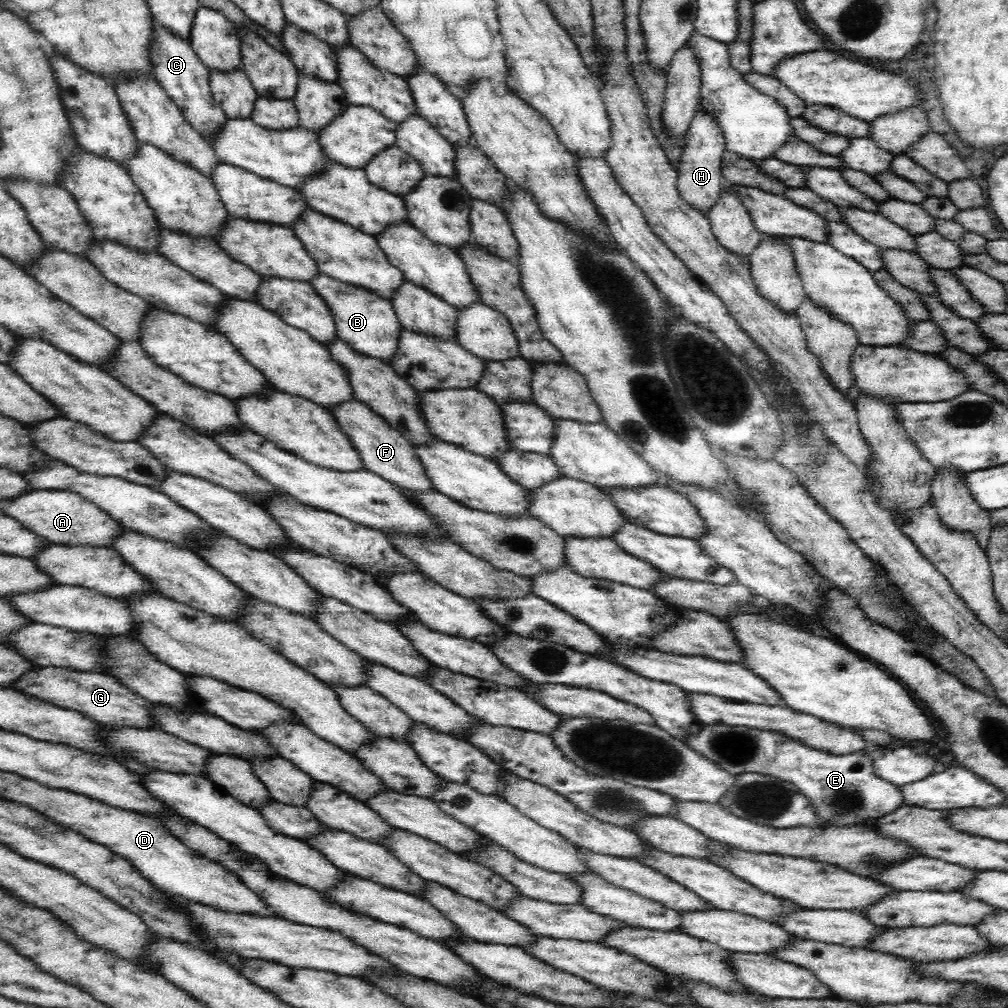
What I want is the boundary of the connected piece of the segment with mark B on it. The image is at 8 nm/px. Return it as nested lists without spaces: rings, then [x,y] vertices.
[[[322,273],[317,275],[311,286],[332,311],[339,340],[346,343],[357,354],[371,356],[391,366],[396,360],[398,335],[405,329],[402,328],[391,302],[379,298],[371,291],[351,286],[351,283],[339,282]]]

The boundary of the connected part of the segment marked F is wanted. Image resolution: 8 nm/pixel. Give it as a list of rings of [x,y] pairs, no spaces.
[[[352,398],[352,400],[349,400],[347,403],[337,404],[330,412],[333,415],[333,418],[336,419],[336,423],[340,425],[342,433],[346,434],[349,441],[354,445],[355,451],[366,471],[380,475],[384,480],[401,487],[404,491],[424,492],[435,490],[435,485],[433,485],[433,482],[430,481],[427,474],[425,474],[425,466],[421,464],[420,457],[417,456],[414,444],[409,443],[403,435],[398,431],[395,431],[394,428],[388,426],[379,415],[376,415],[374,411],[371,411],[368,408],[368,405]]]

